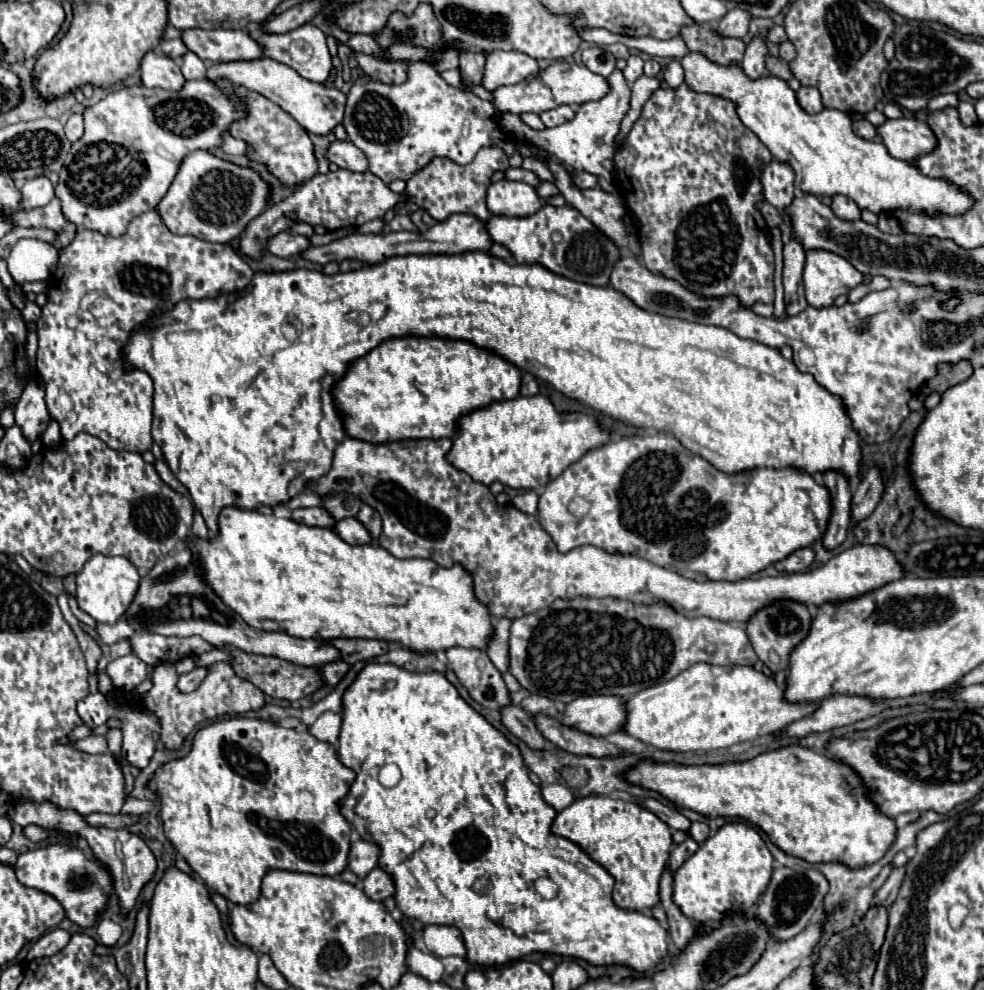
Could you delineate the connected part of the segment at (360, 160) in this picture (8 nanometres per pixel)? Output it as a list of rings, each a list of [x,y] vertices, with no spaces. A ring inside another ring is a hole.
[[[331,141],[327,147],[325,157],[335,163],[337,167],[349,169],[349,171],[367,171],[367,157],[363,155],[361,149],[357,149],[353,143],[349,141]]]

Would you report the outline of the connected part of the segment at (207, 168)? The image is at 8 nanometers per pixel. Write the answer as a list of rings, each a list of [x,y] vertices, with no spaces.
[[[195,151],[183,159],[175,181],[157,205],[157,211],[175,235],[193,235],[211,243],[229,243],[265,209],[269,193],[271,185],[263,181],[255,169],[219,159],[209,151]]]

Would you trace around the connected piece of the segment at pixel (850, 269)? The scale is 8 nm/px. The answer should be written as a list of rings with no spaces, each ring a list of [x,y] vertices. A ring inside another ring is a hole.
[[[811,249],[805,253],[805,295],[811,307],[827,307],[839,295],[849,293],[861,283],[863,275],[841,255],[825,249]]]

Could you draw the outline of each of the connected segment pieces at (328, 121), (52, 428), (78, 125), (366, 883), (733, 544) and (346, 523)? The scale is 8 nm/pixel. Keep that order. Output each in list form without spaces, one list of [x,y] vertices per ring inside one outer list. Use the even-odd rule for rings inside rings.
[[[267,57],[251,59],[251,61],[229,61],[229,63],[215,61],[215,63],[209,63],[207,79],[211,79],[211,81],[227,79],[237,87],[241,85],[247,91],[255,91],[255,93],[267,97],[269,101],[277,103],[285,113],[289,113],[309,133],[327,135],[343,119],[343,109],[345,109],[345,93],[343,91],[339,91],[337,87],[325,87],[321,83],[307,81],[295,69],[291,69],[283,63],[277,63],[273,59],[267,59]]]
[[[51,419],[47,431],[43,433],[43,443],[47,447],[59,447],[59,443],[61,443],[61,431],[59,431],[59,423],[55,419]]]
[[[73,113],[69,119],[67,119],[67,123],[65,123],[65,133],[67,133],[67,137],[69,137],[69,141],[77,141],[77,139],[81,139],[81,135],[83,135],[83,117],[79,115],[79,113]]]
[[[375,867],[365,879],[363,879],[363,891],[369,899],[373,901],[385,901],[387,897],[391,897],[395,893],[395,883],[393,883],[393,877],[381,869],[381,867]]]
[[[653,433],[647,437],[625,437],[625,439],[617,439],[611,441],[609,445],[597,447],[587,451],[579,461],[575,461],[573,465],[569,465],[557,479],[553,479],[545,491],[539,497],[539,523],[541,527],[551,535],[551,539],[555,541],[557,549],[561,553],[571,551],[573,547],[583,547],[583,545],[595,545],[595,547],[603,547],[607,553],[637,553],[657,565],[667,565],[667,569],[677,571],[679,575],[685,575],[689,579],[717,579],[717,581],[729,581],[729,579],[747,579],[749,575],[755,575],[759,571],[763,571],[765,567],[785,559],[789,553],[793,553],[795,549],[801,547],[809,547],[811,543],[815,543],[817,539],[823,537],[825,529],[827,529],[827,521],[829,521],[829,513],[831,513],[831,499],[829,499],[829,491],[821,485],[815,483],[815,479],[807,473],[801,473],[793,467],[789,469],[753,469],[749,473],[741,473],[741,475],[725,475],[723,471],[715,469],[709,461],[701,459],[695,453],[689,453],[673,435],[669,433]],[[580,497],[587,501],[583,502],[583,509],[587,506],[586,515],[583,517],[575,517],[569,511],[569,501]]]
[[[353,517],[337,521],[337,525],[333,529],[349,545],[367,545],[367,543],[371,543],[369,531],[365,531],[365,527],[361,527],[361,523]]]

